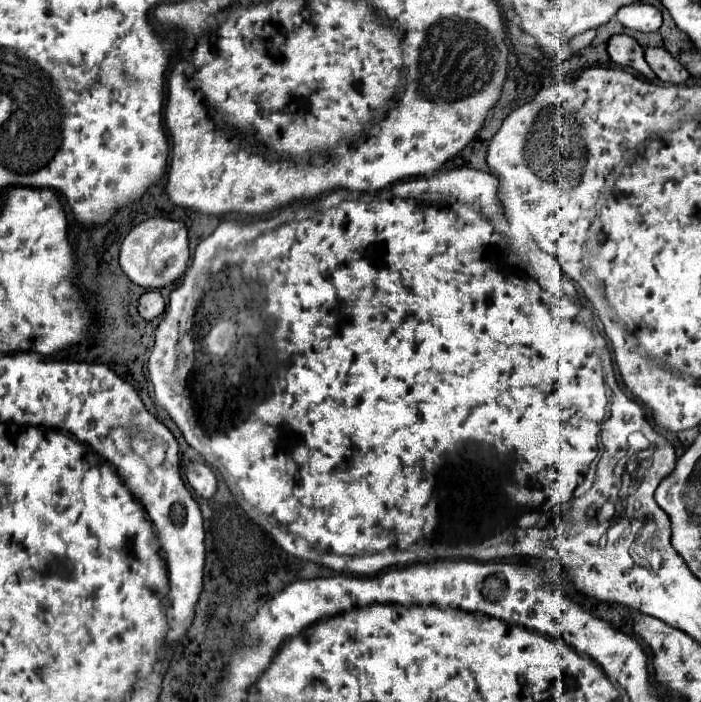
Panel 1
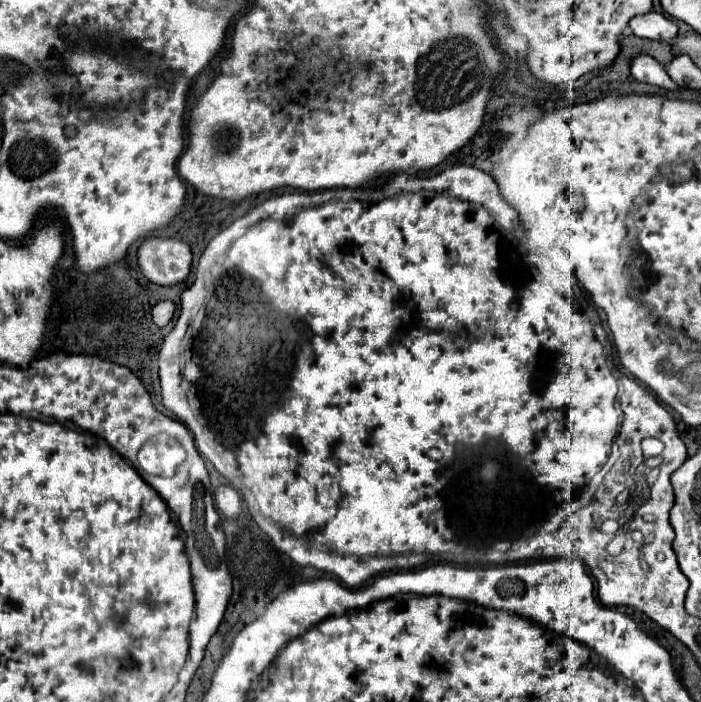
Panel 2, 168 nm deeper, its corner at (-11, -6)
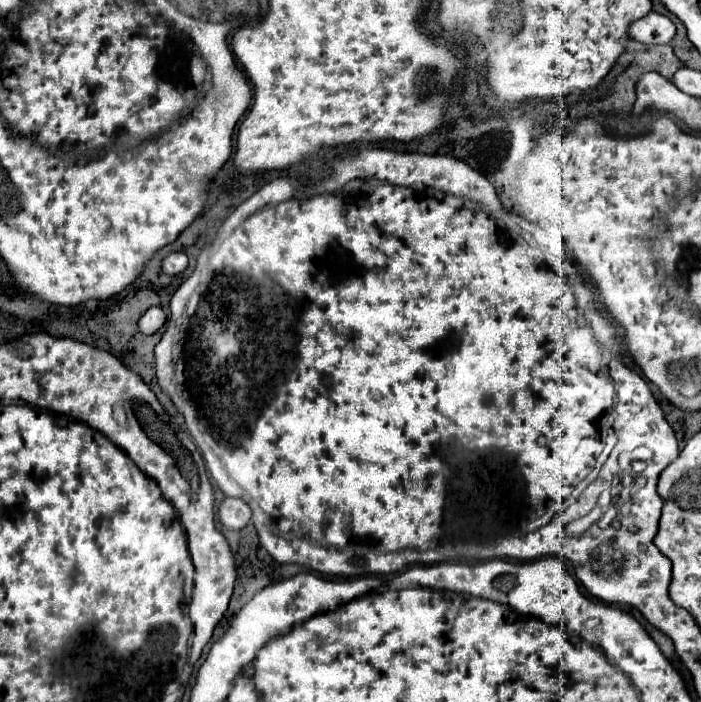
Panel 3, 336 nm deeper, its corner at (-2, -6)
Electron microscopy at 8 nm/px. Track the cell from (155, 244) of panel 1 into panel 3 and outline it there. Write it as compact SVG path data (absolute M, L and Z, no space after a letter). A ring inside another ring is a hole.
M173 252L163 260L163 272L167 274L181 274L187 268L189 260L183 252Z

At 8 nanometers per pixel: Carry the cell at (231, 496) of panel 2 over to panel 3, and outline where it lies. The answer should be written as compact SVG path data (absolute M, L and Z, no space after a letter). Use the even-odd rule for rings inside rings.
M225 498L219 508L219 520L227 530L243 530L251 522L251 508L239 498Z

